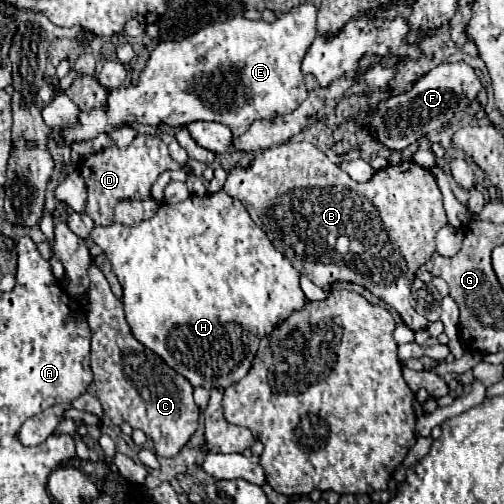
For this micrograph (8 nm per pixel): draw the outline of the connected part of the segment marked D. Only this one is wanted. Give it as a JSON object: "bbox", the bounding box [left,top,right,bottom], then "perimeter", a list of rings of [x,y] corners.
{"bbox":[79,135,181,227],"perimeter":[[[137,135],[137,139],[125,149],[109,147],[109,149],[103,149],[103,151],[83,159],[79,169],[81,169],[81,175],[85,177],[87,191],[89,191],[85,213],[97,225],[107,227],[113,223],[115,203],[119,203],[123,199],[139,199],[139,201],[149,199],[151,197],[151,185],[155,183],[159,173],[163,173],[167,169],[181,169],[181,165],[169,157],[167,145],[159,137]]]}

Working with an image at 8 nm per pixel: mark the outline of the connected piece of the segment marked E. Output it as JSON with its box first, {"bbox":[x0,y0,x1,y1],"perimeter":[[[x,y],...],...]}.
{"bbox":[61,3,317,145],"perimeter":[[[311,3],[293,7],[289,13],[281,15],[275,23],[267,21],[249,21],[241,15],[225,21],[215,23],[199,33],[193,33],[185,37],[183,41],[163,41],[153,51],[151,57],[139,77],[137,85],[119,87],[109,91],[109,99],[103,109],[97,111],[81,111],[79,113],[79,125],[73,129],[61,131],[61,143],[71,145],[73,141],[87,141],[97,137],[99,133],[109,133],[113,127],[121,123],[149,123],[159,125],[167,123],[171,127],[181,127],[193,121],[217,121],[227,127],[231,127],[235,137],[241,137],[253,121],[257,119],[273,119],[277,115],[285,115],[295,111],[305,99],[307,89],[303,81],[301,61],[311,47],[313,39],[317,37],[315,27],[317,7]]]}

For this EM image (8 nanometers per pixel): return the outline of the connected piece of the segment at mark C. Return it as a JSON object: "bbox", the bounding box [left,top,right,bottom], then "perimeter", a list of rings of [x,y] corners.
{"bbox":[87,265,199,457],"perimeter":[[[97,265],[89,267],[89,277],[87,323],[91,329],[91,371],[95,377],[97,399],[115,425],[127,421],[133,429],[141,429],[155,441],[157,455],[175,457],[197,429],[199,407],[193,401],[193,387],[159,355],[133,337],[125,321],[123,303],[111,293],[107,279]]]}

